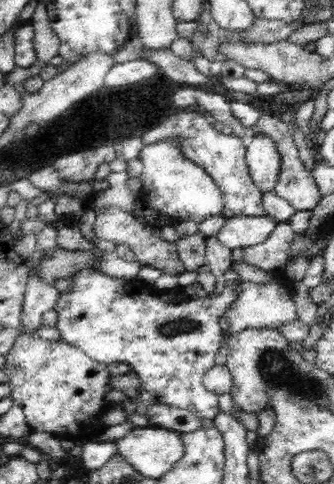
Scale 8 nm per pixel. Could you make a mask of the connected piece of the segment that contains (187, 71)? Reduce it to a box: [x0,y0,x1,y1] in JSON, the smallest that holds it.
[138,44,210,87]

